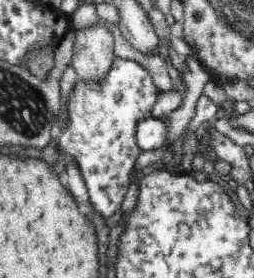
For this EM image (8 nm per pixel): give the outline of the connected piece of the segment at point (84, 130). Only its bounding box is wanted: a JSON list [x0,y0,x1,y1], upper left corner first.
[58,57,159,218]

